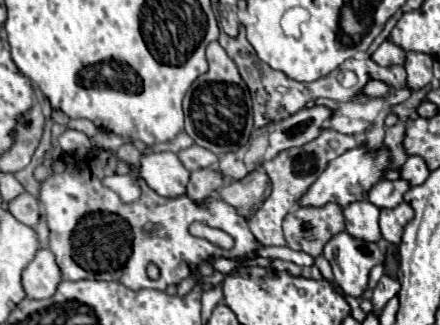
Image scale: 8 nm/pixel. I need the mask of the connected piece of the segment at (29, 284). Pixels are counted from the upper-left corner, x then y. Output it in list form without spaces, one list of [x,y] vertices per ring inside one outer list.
[[[38,249],[36,257],[30,261],[30,265],[24,269],[22,275],[26,297],[30,299],[52,297],[60,281],[62,281],[62,273],[58,269],[54,253],[50,253],[48,249]]]

